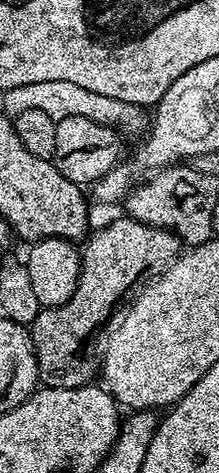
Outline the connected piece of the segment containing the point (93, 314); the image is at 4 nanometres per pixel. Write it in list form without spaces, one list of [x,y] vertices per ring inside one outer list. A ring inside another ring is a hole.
[[[127,214],[121,216],[121,220],[102,225],[83,241],[80,278],[74,294],[62,306],[41,308],[30,325],[36,371],[43,387],[81,388],[93,383],[98,376],[98,364],[95,359],[84,357],[84,343],[103,329],[117,311],[116,303],[128,291],[131,293],[147,272],[159,273],[181,255],[182,241],[175,232],[143,224]]]

